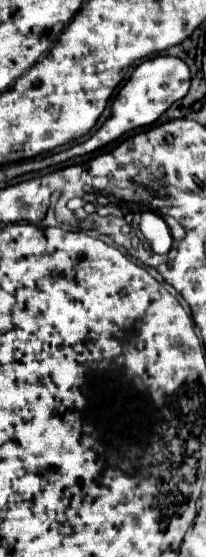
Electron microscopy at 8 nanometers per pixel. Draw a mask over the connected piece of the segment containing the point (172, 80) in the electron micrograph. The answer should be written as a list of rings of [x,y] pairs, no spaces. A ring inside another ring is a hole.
[[[156,56],[156,58],[144,60],[142,64],[138,64],[134,68],[130,80],[122,86],[122,90],[114,98],[114,102],[112,102],[112,116],[100,126],[100,130],[96,130],[86,142],[76,144],[70,150],[64,150],[64,152],[58,152],[58,154],[34,160],[30,164],[22,164],[24,172],[36,172],[36,170],[44,170],[48,166],[58,166],[60,162],[66,162],[70,158],[94,152],[94,150],[106,146],[108,142],[118,140],[122,134],[126,134],[130,130],[136,130],[136,128],[142,128],[142,126],[148,126],[148,124],[156,122],[176,100],[180,100],[180,98],[184,98],[188,94],[188,88],[190,88],[190,70],[188,70],[188,66],[180,58]]]

